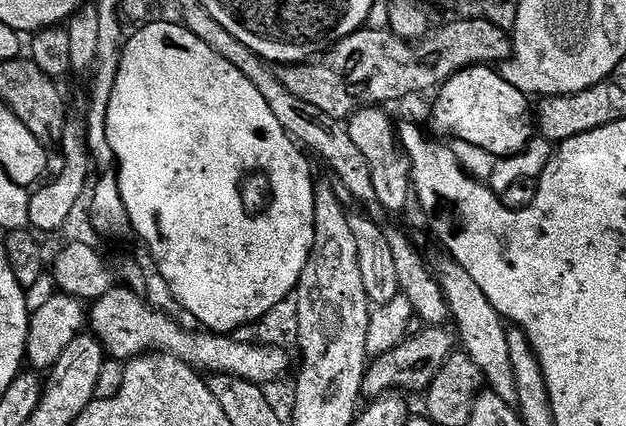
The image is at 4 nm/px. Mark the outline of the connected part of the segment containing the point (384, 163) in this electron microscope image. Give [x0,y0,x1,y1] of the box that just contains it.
[348,107,412,214]

